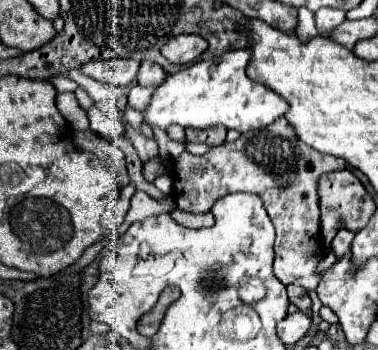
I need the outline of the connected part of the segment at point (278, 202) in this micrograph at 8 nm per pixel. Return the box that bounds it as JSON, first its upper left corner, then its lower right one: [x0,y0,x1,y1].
[173,117,345,289]

